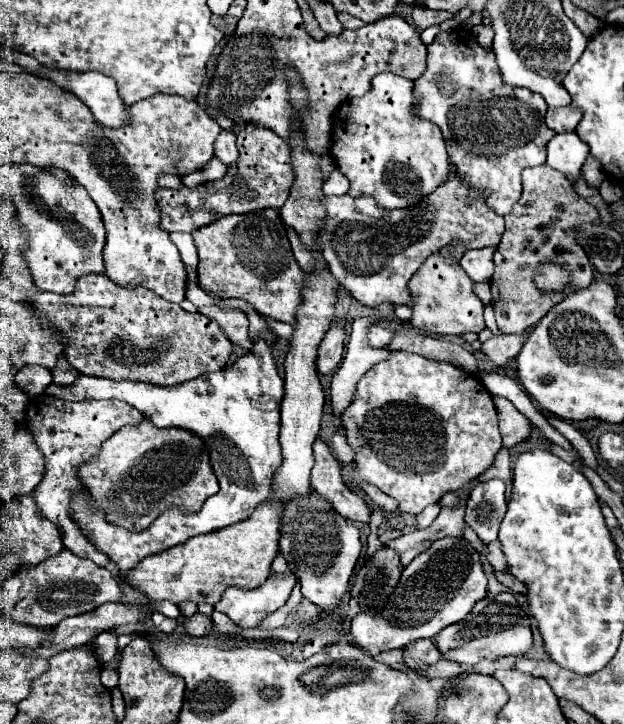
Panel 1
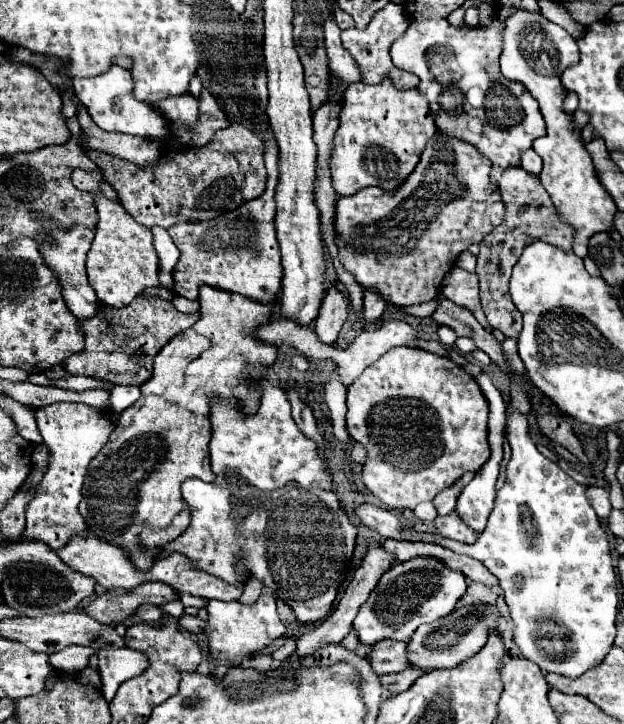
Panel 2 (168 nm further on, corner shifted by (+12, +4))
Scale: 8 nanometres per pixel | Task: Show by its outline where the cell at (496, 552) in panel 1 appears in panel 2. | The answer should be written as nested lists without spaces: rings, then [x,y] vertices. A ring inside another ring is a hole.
[[[452,512],[452,514],[448,514],[448,516],[438,516],[438,518],[434,520],[434,524],[436,524],[436,532],[442,534],[442,536],[446,536],[446,538],[454,538],[454,540],[468,542],[468,544],[474,544],[474,542],[478,540],[478,534],[476,534],[472,528],[468,528],[468,526],[458,518],[456,512]]]

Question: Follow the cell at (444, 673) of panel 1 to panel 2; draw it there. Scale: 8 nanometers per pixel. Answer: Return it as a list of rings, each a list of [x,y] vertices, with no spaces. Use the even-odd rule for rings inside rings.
[[[410,666],[410,668],[406,668],[404,672],[380,676],[380,680],[382,680],[382,684],[384,684],[392,694],[400,694],[400,692],[408,690],[420,676],[424,676],[424,670]]]

